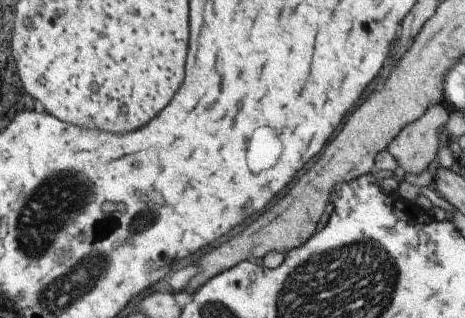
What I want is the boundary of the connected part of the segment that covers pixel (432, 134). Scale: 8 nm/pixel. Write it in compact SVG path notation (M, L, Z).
M441 103L430 105L418 120L406 126L390 142L386 150L396 160L398 167L402 167L406 172L414 174L435 165L435 158L438 150L440 150L440 145L447 140L442 134L442 128L448 121L448 115L449 113Z

